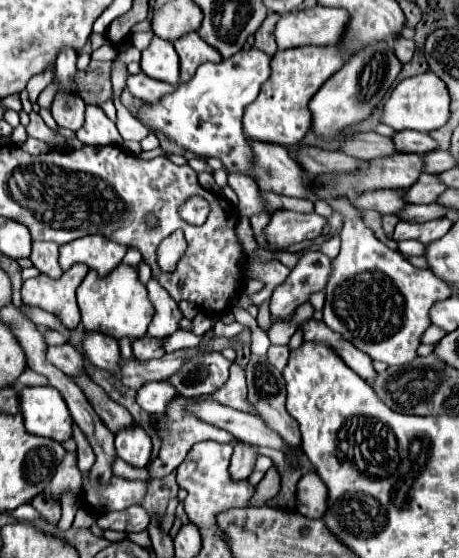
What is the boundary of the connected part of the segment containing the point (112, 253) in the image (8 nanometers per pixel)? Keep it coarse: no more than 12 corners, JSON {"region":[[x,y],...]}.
{"region":[[87,235],[59,247],[59,263],[85,263],[101,277],[115,269],[127,247]]}

